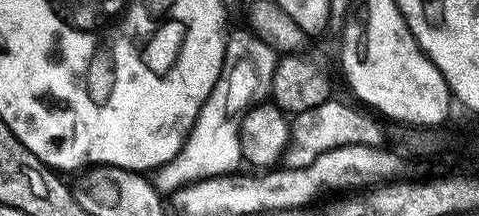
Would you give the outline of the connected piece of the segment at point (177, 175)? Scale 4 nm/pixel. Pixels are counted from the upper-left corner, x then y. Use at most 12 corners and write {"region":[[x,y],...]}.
{"region":[[212,99],[182,155],[153,172],[161,194],[241,163],[235,122]]}

